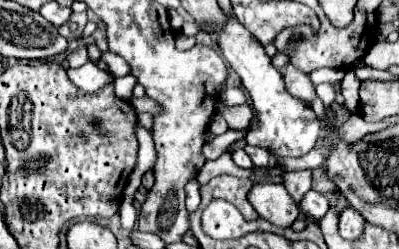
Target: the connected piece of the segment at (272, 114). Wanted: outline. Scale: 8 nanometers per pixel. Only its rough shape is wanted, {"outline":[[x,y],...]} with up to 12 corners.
{"outline":[[227,18],[219,48],[259,116],[247,144],[303,156],[321,124],[257,38]]}

